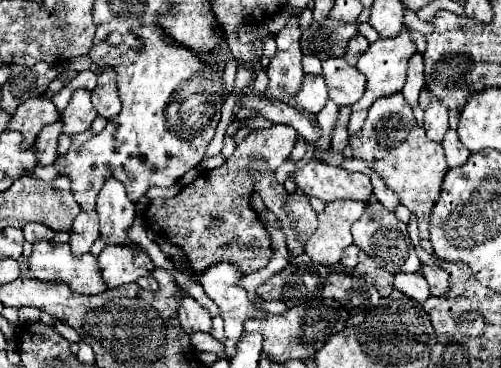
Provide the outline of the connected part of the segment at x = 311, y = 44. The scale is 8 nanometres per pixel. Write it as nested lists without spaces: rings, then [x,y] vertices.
[[[326,17],[322,23],[312,23],[302,33],[302,53],[318,59],[342,57],[346,43],[358,33],[356,23],[338,23]]]

